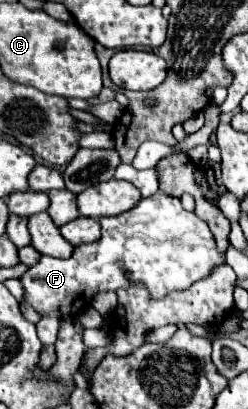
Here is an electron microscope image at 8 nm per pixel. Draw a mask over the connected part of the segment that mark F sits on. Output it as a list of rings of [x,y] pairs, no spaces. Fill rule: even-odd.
[[[163,191],[141,199],[141,203],[117,217],[101,219],[103,239],[75,247],[69,259],[41,257],[23,277],[25,303],[41,313],[39,339],[43,345],[53,345],[61,319],[79,315],[81,307],[89,305],[99,291],[117,291],[129,283],[147,285],[153,299],[161,299],[175,289],[191,287],[195,281],[205,279],[219,265],[225,265],[225,255],[217,249],[215,237],[207,223],[195,213],[181,207],[177,197]]]

